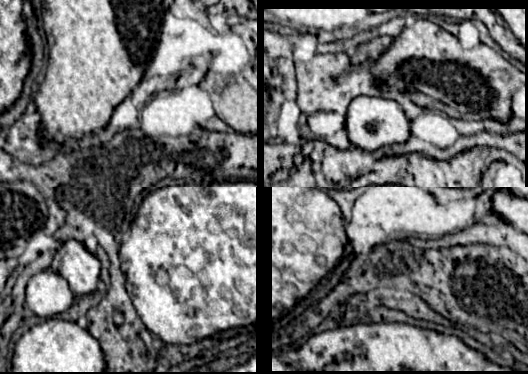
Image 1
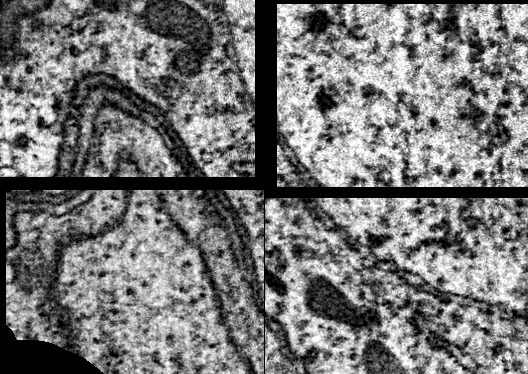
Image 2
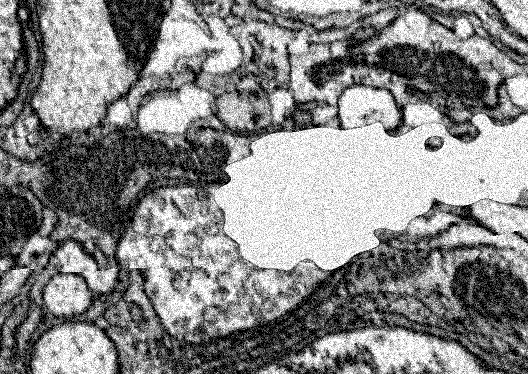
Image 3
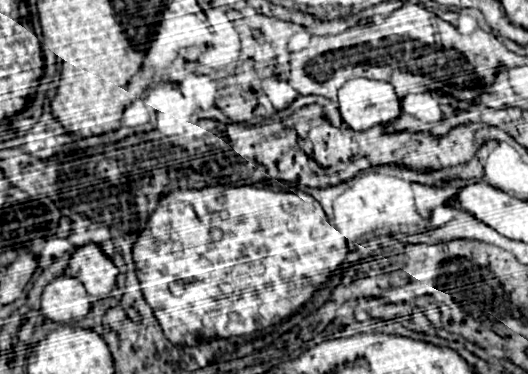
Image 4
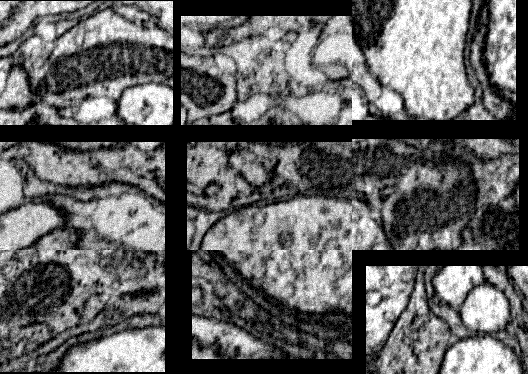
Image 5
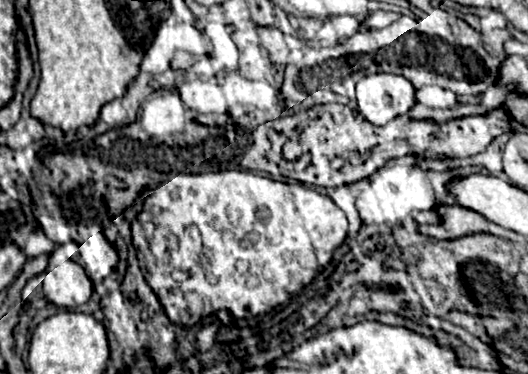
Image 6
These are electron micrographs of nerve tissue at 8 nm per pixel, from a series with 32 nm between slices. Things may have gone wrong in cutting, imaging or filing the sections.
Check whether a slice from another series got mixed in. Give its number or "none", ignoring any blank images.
2

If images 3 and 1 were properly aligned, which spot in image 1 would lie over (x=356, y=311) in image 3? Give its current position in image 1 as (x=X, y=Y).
(x=354, y=309)

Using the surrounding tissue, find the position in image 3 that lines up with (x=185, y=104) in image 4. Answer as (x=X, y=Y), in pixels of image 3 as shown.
(x=184, y=110)

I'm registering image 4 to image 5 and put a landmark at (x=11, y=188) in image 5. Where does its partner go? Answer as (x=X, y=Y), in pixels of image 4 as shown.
(x=496, y=167)

